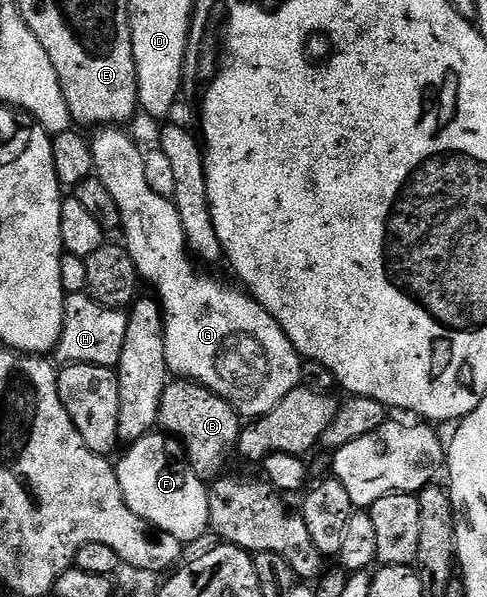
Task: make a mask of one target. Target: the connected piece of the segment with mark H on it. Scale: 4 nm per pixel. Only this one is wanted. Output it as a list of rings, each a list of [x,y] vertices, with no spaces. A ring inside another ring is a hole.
[[[88,292],[68,294],[65,299],[63,331],[55,350],[56,360],[61,365],[91,363],[113,369],[119,363],[119,355],[123,355],[128,318],[126,310],[103,307]]]

